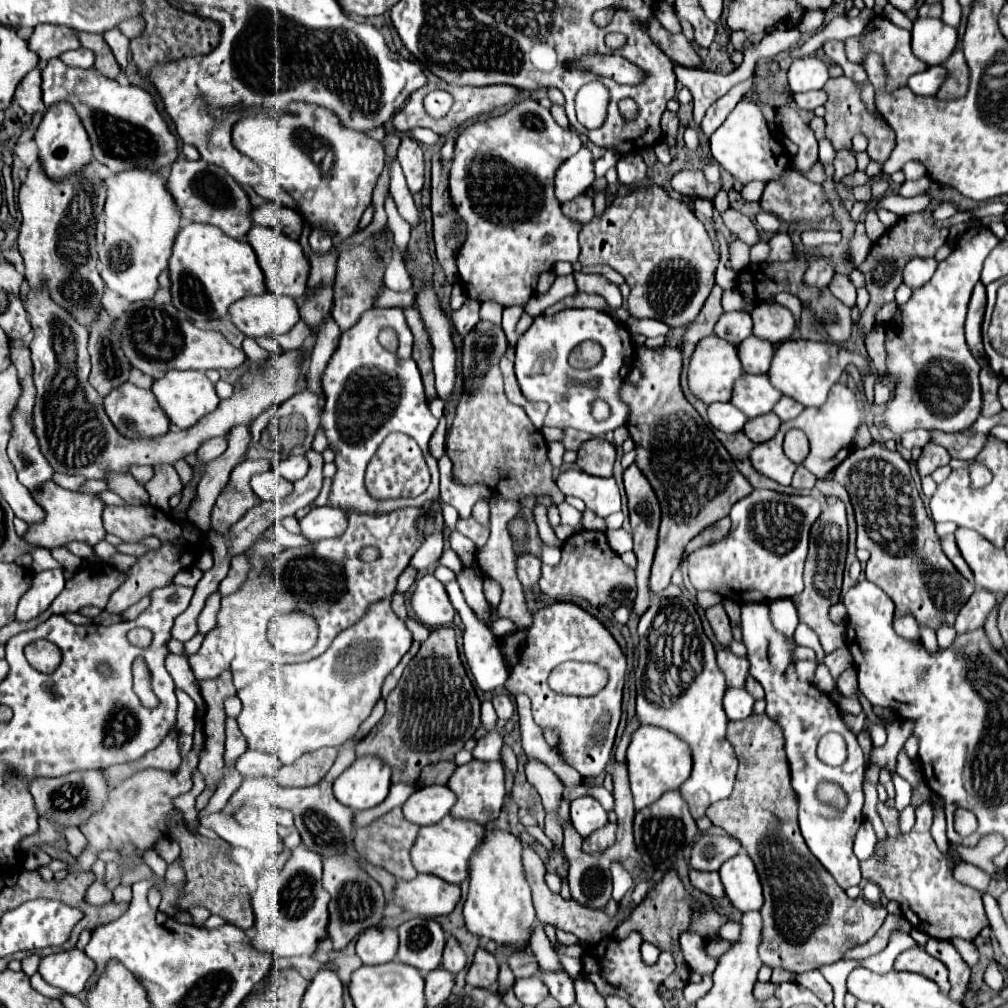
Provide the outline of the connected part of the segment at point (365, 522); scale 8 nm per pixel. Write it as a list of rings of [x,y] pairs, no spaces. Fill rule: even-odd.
[[[399,508],[389,514],[361,514],[357,510],[345,510],[349,526],[345,534],[329,540],[317,540],[307,546],[289,548],[283,554],[269,558],[271,574],[293,596],[293,612],[315,618],[319,626],[317,644],[301,654],[301,660],[311,660],[323,654],[335,636],[359,622],[367,608],[379,600],[391,598],[399,574],[409,566],[411,556],[423,542],[423,530],[417,528],[417,516],[421,508]],[[373,546],[379,552],[375,562],[363,562],[361,550]]]

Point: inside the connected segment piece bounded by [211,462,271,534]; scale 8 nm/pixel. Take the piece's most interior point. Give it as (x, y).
(233, 503)

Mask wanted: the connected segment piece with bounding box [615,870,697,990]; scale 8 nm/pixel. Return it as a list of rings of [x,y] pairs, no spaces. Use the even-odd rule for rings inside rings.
[[[671,870],[663,876],[663,880],[645,896],[645,900],[633,908],[631,916],[615,930],[615,940],[623,940],[629,936],[629,932],[639,932],[643,942],[651,942],[653,946],[657,946],[659,950],[667,950],[669,954],[673,954],[675,958],[675,970],[671,972],[671,976],[667,978],[667,990],[683,990],[687,986],[687,964],[683,966],[683,956],[679,954],[679,934],[683,930],[687,930],[689,920],[691,920],[691,910],[697,906],[697,902],[685,892],[679,876]],[[685,924],[685,928],[683,928]]]

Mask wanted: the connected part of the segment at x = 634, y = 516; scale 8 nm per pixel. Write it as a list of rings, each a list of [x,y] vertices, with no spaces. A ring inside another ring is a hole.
[[[631,464],[625,472],[623,472],[623,482],[625,482],[625,492],[627,492],[627,500],[629,500],[629,514],[631,514],[631,532],[633,532],[633,540],[635,540],[635,556],[637,556],[637,598],[633,602],[633,616],[643,616],[649,608],[649,588],[647,588],[647,580],[649,580],[649,570],[653,564],[653,556],[657,550],[657,530],[659,530],[659,522],[661,522],[661,508],[659,508],[659,500],[655,496],[655,490],[649,486],[649,480],[645,478],[645,474]]]

